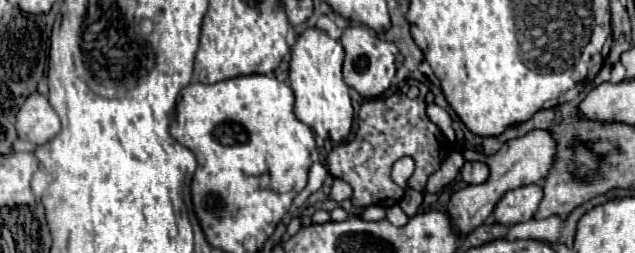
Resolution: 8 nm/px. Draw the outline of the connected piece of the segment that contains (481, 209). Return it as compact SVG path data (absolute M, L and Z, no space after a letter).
M536 129L536 131L526 133L524 137L506 141L502 145L502 149L492 156L485 156L470 149L466 149L466 153L462 153L462 155L466 161L484 161L490 167L490 177L486 183L468 185L468 187L460 189L448 205L448 215L452 217L452 227L458 233L466 235L484 223L484 219L492 213L492 209L496 207L496 203L502 199L502 195L506 191L512 191L512 189L518 189L518 187L524 187L530 183L538 183L546 177L548 169L554 165L556 141L550 135L550 131Z

